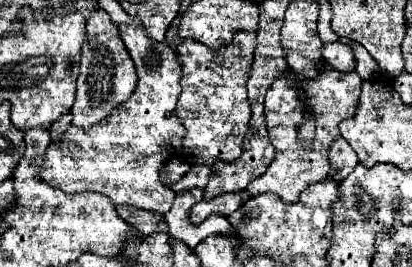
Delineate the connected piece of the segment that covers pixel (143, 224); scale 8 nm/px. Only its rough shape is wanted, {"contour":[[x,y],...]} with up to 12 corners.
{"contour":[[117,207],[117,213],[141,233],[167,231],[163,215],[137,207]]}

